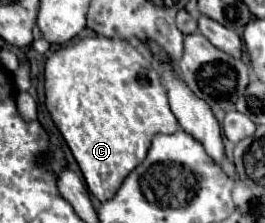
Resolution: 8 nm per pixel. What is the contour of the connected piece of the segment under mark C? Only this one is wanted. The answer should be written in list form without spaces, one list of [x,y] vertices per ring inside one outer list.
[[[84,37],[54,51],[44,71],[46,109],[70,147],[90,193],[108,201],[124,177],[144,161],[156,133],[180,129],[150,57],[124,39]]]

